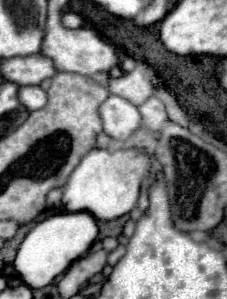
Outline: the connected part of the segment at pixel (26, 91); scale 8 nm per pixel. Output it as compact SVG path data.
M20 86L18 100L26 110L38 110L46 104L46 92L40 86Z

